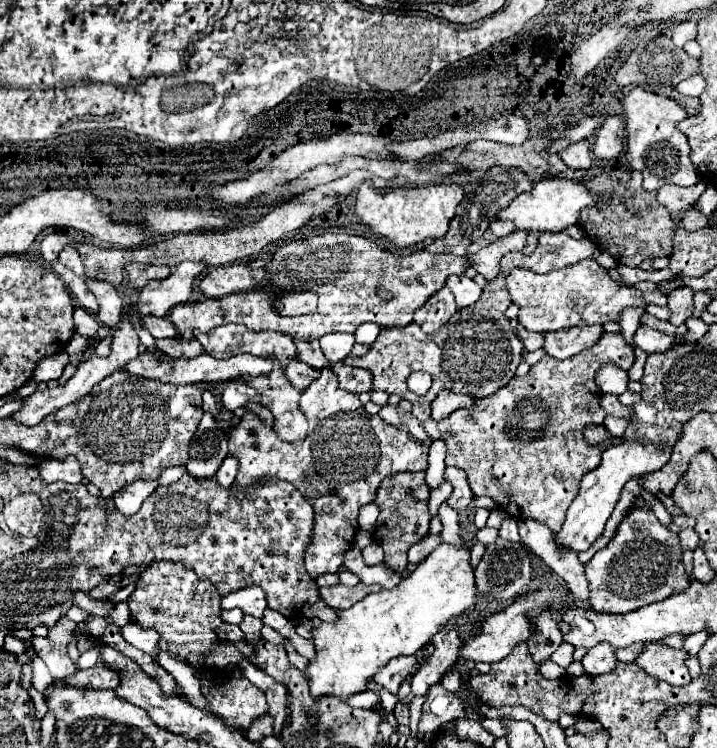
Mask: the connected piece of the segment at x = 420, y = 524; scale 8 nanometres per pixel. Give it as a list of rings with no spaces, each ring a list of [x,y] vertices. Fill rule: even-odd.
[[[401,472],[387,476],[381,480],[381,486],[377,490],[375,504],[379,506],[379,518],[375,528],[375,540],[385,552],[385,564],[397,572],[407,570],[407,550],[411,544],[419,542],[429,532],[431,514],[427,508],[429,502],[429,486],[425,482],[425,472]]]

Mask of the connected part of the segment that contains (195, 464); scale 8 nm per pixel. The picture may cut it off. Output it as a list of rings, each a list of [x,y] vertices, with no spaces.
[[[203,414],[199,428],[193,436],[193,444],[189,446],[189,462],[185,464],[191,476],[215,476],[221,462],[229,454],[227,450],[227,434],[221,432],[211,414]]]

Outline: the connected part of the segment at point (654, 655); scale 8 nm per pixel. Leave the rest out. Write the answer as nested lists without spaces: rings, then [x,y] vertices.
[[[663,644],[647,646],[641,656],[635,660],[649,676],[671,684],[671,686],[685,686],[692,680],[689,670],[685,668],[685,650],[673,650]]]

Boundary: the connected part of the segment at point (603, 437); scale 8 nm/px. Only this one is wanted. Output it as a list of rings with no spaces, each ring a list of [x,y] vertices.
[[[589,424],[585,428],[585,434],[587,434],[589,444],[601,444],[601,442],[609,442],[613,438],[603,424]]]

